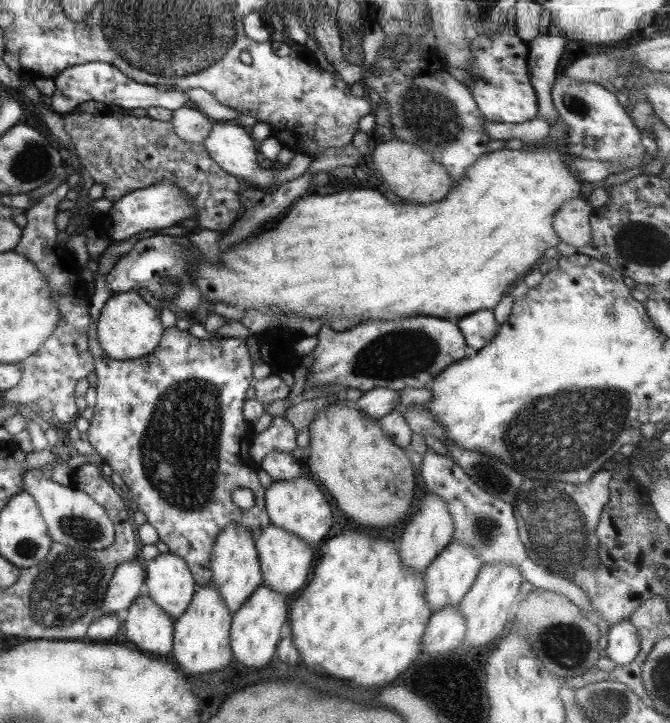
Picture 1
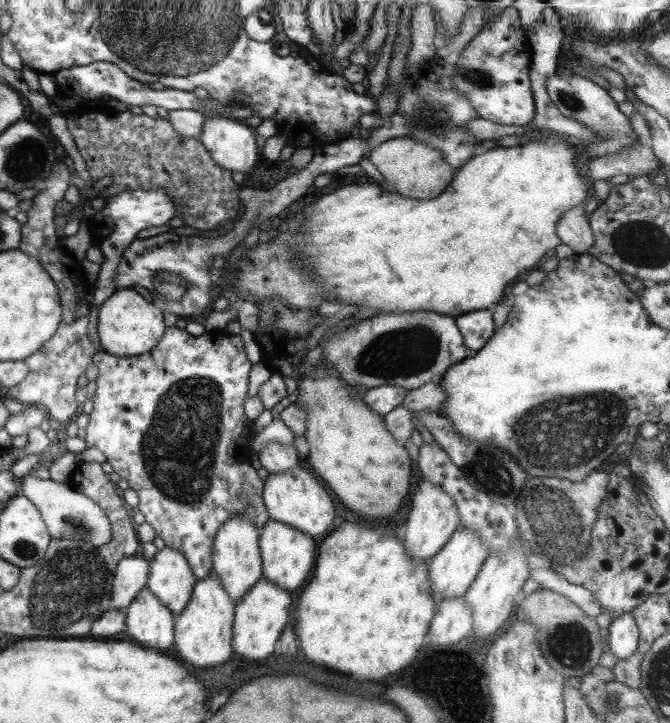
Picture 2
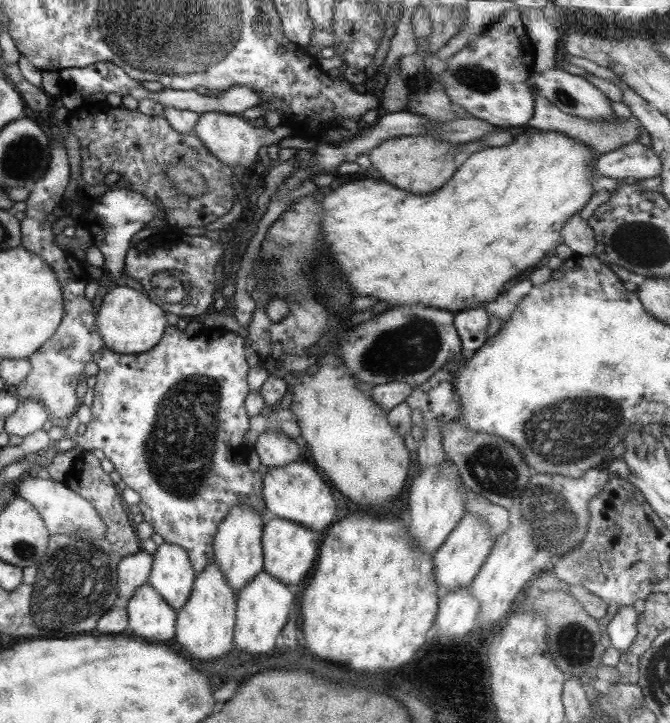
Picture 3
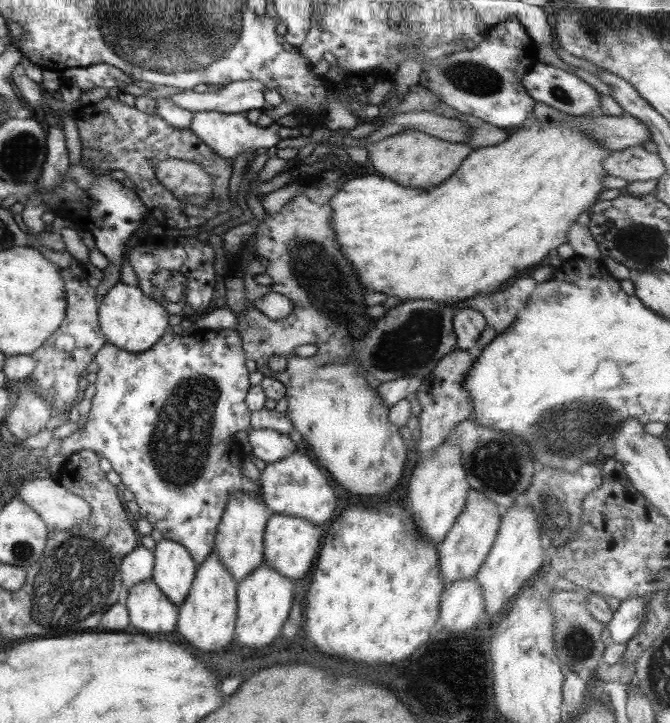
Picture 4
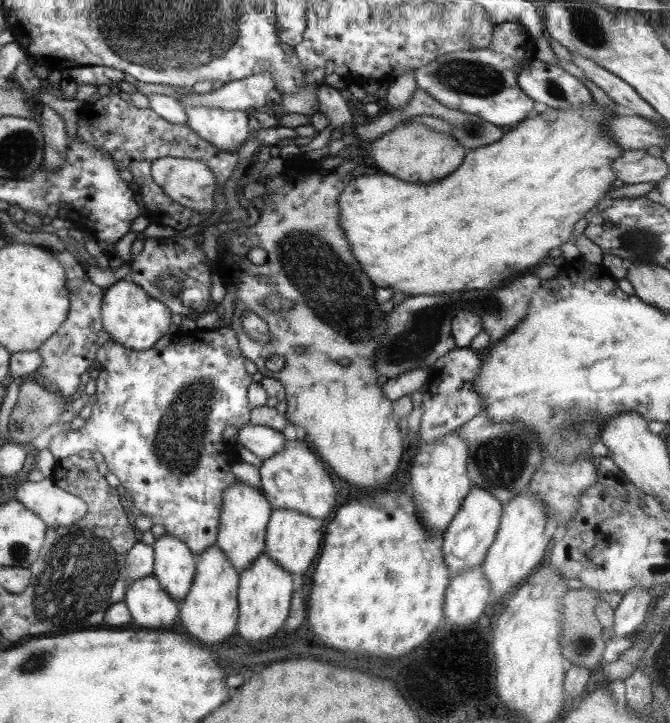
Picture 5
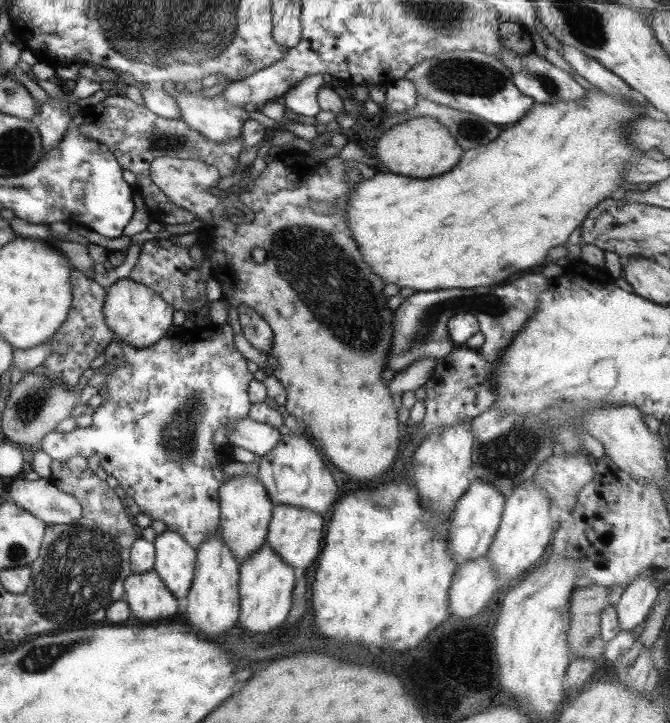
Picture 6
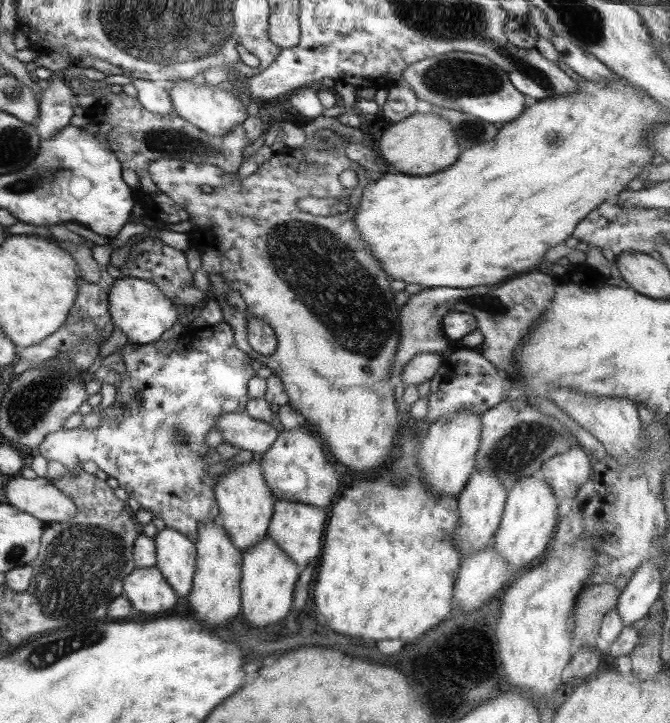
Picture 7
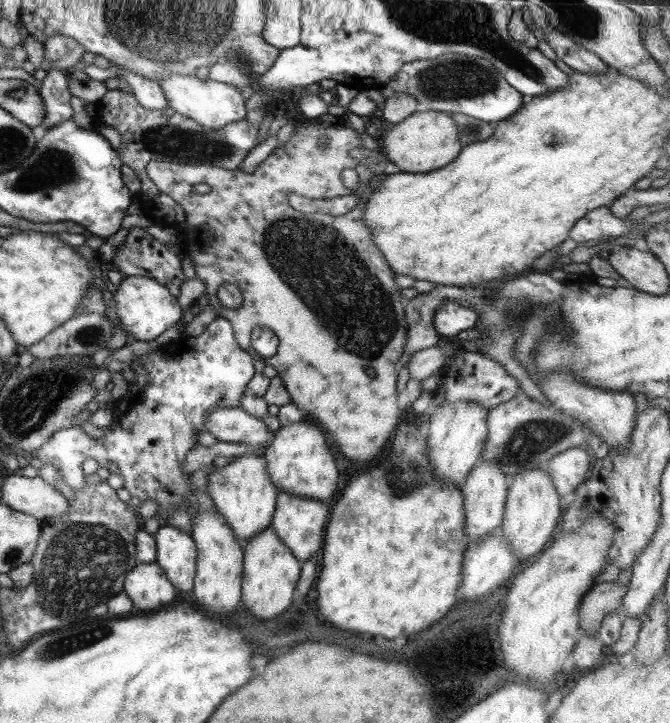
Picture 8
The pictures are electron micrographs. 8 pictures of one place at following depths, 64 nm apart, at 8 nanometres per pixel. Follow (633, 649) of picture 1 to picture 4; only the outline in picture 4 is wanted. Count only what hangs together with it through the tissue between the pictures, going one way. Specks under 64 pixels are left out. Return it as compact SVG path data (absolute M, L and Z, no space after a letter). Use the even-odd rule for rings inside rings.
M648 596L630 597L623 600L612 620L607 623L610 641L627 643L639 630L645 620Z

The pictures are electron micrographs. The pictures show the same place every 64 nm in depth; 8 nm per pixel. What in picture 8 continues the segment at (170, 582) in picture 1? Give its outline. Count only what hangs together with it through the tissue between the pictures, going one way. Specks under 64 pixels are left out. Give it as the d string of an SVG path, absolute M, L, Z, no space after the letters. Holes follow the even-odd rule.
M163 524L155 534L157 564L178 592L192 590L196 576L197 546L187 532Z

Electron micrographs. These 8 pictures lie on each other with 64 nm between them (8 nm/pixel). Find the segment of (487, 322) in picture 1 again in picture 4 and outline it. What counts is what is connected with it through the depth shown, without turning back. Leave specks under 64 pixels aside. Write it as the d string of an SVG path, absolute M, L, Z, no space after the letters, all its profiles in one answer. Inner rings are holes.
M468 307L456 310L453 329L457 338L457 348L468 350L478 345L478 339L486 325L484 315L477 310Z

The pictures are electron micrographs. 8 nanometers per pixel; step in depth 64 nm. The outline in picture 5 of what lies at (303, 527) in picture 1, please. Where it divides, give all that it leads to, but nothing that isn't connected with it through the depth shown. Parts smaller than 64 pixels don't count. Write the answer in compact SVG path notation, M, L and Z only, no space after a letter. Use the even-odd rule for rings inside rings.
M303 437L287 441L280 454L263 460L260 466L261 492L274 509L297 510L312 518L328 520L336 506L336 488L324 464Z

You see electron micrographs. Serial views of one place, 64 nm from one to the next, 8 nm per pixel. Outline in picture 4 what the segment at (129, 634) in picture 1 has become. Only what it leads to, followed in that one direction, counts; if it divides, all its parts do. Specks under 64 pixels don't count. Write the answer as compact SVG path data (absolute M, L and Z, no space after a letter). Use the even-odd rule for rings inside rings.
M150 578L132 585L126 603L130 624L144 634L172 634L178 620L176 606Z

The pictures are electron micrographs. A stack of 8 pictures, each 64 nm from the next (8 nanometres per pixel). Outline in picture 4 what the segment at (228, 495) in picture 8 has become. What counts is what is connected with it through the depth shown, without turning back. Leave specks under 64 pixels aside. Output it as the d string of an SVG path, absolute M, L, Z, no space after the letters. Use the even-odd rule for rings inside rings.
M236 492L228 500L220 524L214 545L214 552L220 557L220 562L226 566L226 570L232 573L237 584L252 570L256 570L264 558L264 535L271 512L258 495Z

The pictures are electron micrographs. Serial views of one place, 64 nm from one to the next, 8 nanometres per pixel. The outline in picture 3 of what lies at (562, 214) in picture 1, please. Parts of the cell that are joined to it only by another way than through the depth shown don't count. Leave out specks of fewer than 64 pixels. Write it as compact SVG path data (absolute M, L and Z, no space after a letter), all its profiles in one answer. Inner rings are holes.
M580 210L567 220L562 232L560 232L560 236L562 236L563 244L568 246L575 255L590 256L595 252L594 231L580 215Z

